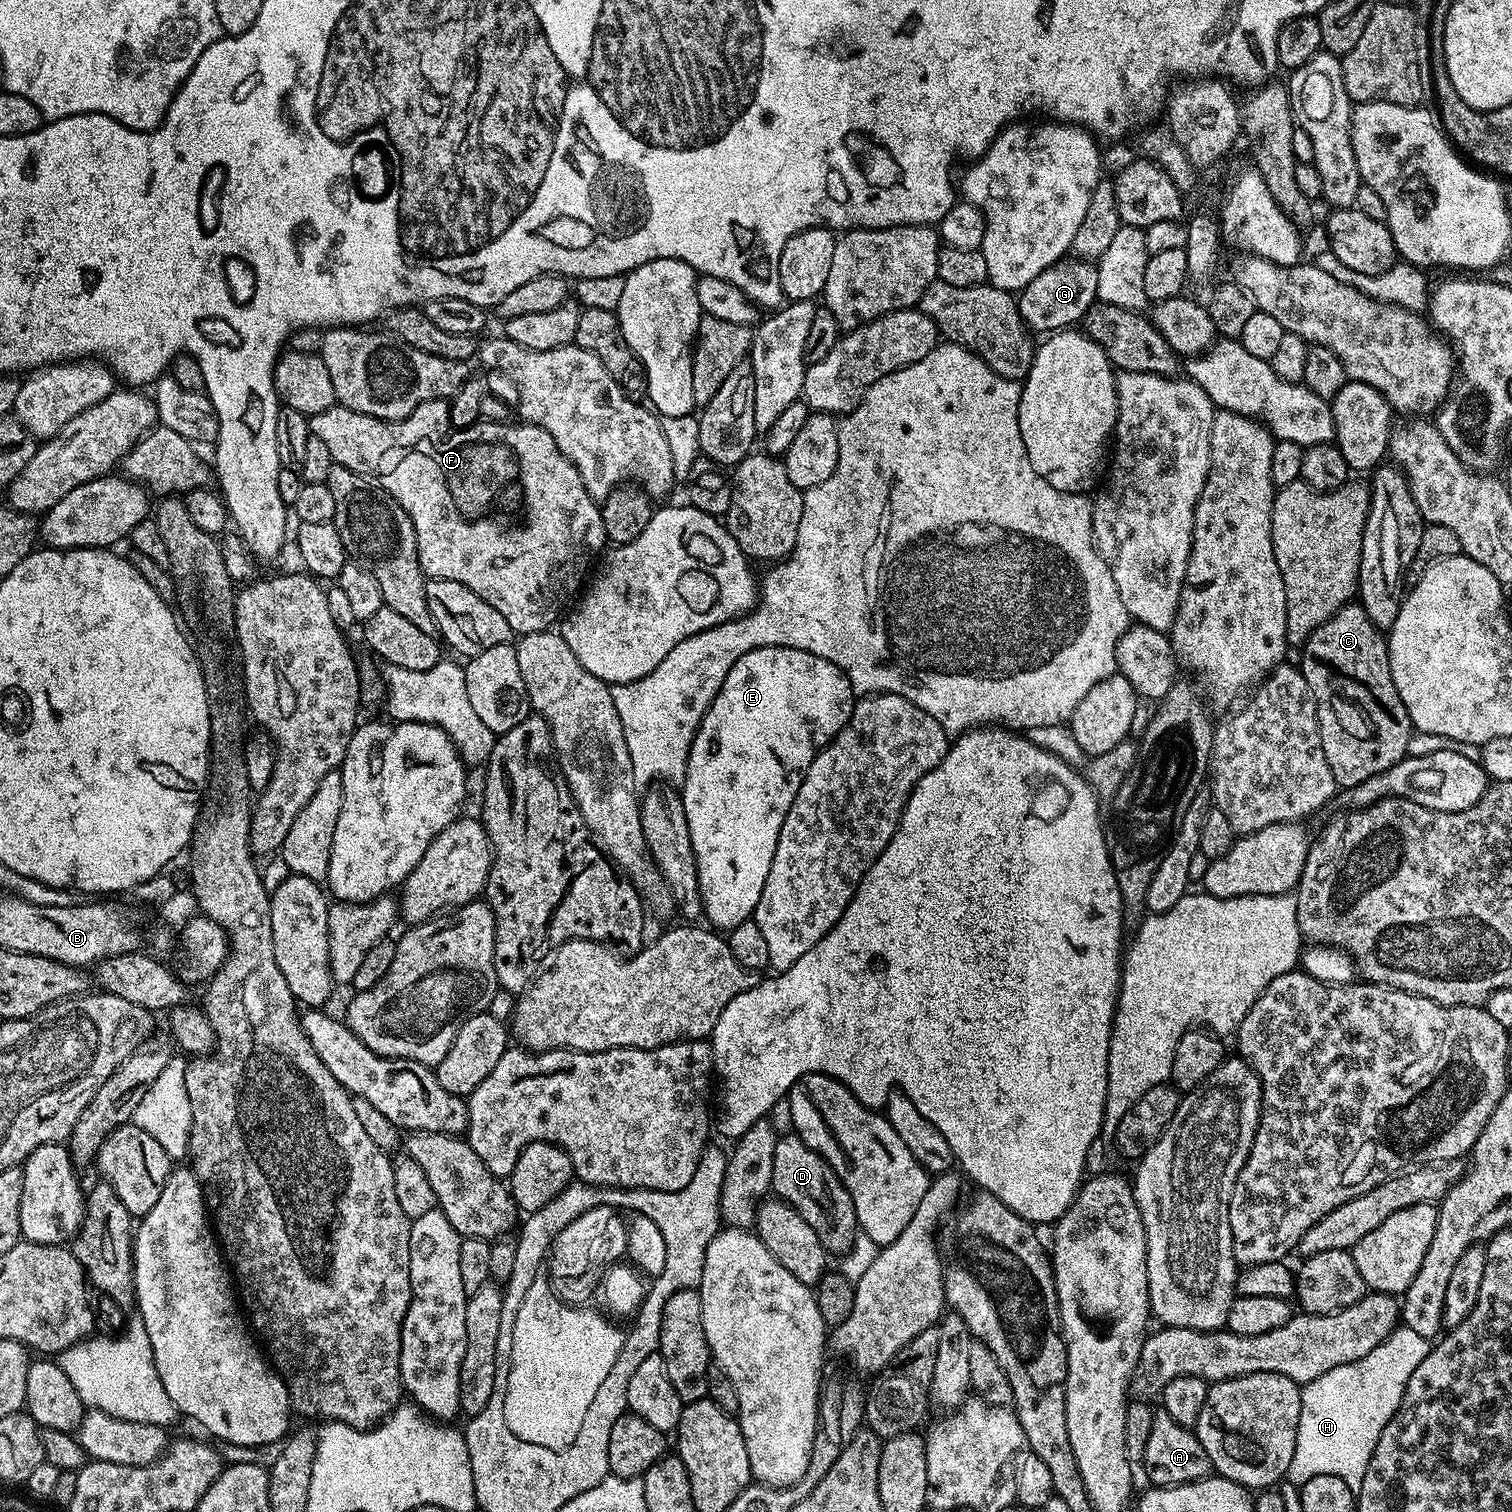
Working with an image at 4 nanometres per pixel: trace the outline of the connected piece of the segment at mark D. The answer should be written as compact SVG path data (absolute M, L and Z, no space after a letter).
M781 1135L774 1146L774 1174L771 1191L802 1214L805 1222L818 1234L818 1242L829 1254L843 1254L852 1249L858 1235L854 1202L838 1174L802 1138Z

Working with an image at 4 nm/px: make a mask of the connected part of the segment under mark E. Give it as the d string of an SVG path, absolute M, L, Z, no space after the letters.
M766 646L758 650L750 650L750 654L742 654L742 658L738 658L738 662L730 666L726 678L720 684L718 694L712 699L711 706L702 718L700 729L692 740L688 768L682 777L686 822L690 826L690 842L694 846L694 858L698 866L698 886L704 907L702 916L705 921L709 920L707 923L713 929L731 930L734 926L753 919L758 898L762 898L762 886L766 886L766 874L770 874L770 862L774 862L774 850L778 846L778 834L782 830L782 822L798 794L798 786L802 786L806 770L814 762L816 755L844 729L846 722L852 716L853 707L854 693L846 674L838 666L834 666L834 662L826 662L826 658L818 658L818 654L782 646Z

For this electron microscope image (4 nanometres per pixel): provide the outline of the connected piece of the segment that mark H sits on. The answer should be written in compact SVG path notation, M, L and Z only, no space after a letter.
M1398 1326L1383 1340L1366 1358L1358 1358L1349 1364L1334 1366L1334 1370L1326 1370L1309 1384L1303 1385L1300 1401L1302 1410L1298 1414L1298 1434L1294 1446L1294 1458L1290 1458L1287 1483L1297 1486L1310 1482L1318 1474L1334 1474L1350 1486L1350 1490L1359 1493L1362 1478L1366 1478L1366 1466L1370 1466L1370 1458L1374 1454L1374 1446L1378 1446L1378 1438L1382 1438L1382 1430L1394 1418L1399 1410L1402 1398L1406 1394L1406 1386L1410 1382L1410 1374L1418 1370L1418 1362L1426 1358L1430 1341L1422 1338L1422 1334L1414 1334L1414 1330Z

